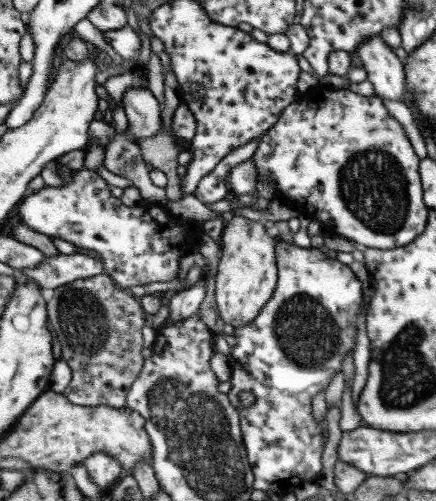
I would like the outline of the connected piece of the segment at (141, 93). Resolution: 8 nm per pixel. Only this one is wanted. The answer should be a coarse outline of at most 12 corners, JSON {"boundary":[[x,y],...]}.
{"boundary":[[144,86],[127,88],[122,104],[129,141],[163,127],[159,100]]}

